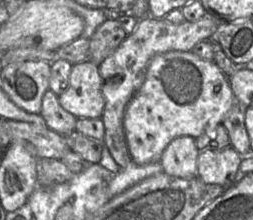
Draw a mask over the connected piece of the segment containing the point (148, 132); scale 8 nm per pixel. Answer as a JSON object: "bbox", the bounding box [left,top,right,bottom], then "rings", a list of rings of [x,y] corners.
{"bbox":[123,51,235,165],"rings":[[[169,51],[154,56],[148,64],[143,85],[128,103],[123,117],[131,161],[137,165],[160,162],[163,151],[173,139],[181,136],[199,137],[207,129],[221,124],[235,103],[228,77],[214,61],[203,60],[191,51]]]}

